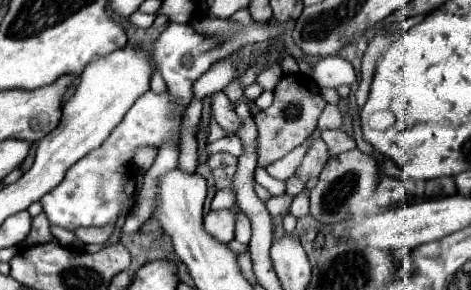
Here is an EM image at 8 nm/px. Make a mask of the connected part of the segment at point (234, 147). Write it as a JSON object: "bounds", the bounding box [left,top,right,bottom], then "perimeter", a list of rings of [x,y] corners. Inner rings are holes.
{"bounds":[206,135,242,157],"perimeter":[[[226,135],[220,141],[208,143],[206,149],[208,149],[208,155],[218,153],[218,151],[226,151],[226,153],[230,153],[234,157],[240,157],[242,155],[242,141],[238,141],[238,135]]]}

